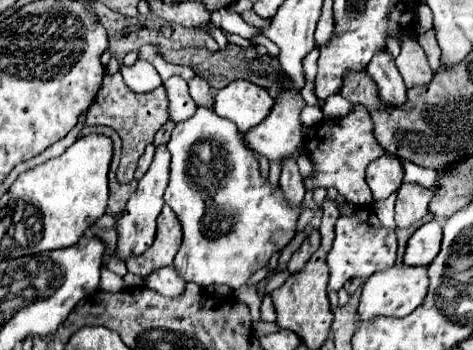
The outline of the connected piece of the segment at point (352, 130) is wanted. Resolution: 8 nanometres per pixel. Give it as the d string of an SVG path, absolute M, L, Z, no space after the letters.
M355 106L349 116L343 116L339 120L321 120L313 128L309 128L303 144L307 148L307 156L315 164L315 174L311 178L305 178L305 188L315 190L317 186L335 186L337 192L353 204L365 206L373 202L371 190L365 182L365 168L385 152L373 136L373 122L367 108Z

